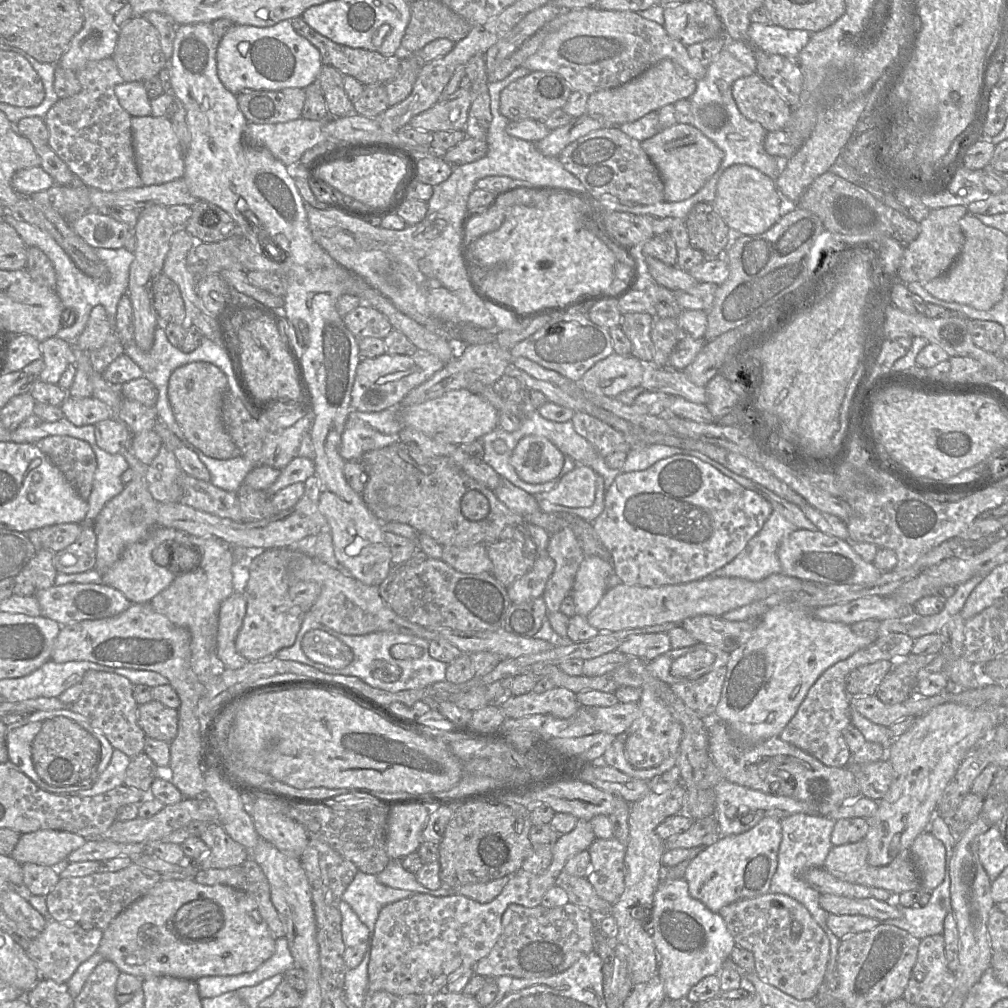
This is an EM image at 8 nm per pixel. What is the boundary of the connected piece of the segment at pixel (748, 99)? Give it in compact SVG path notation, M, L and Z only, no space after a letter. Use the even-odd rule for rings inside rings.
M756 72L736 80L732 85L732 96L741 114L760 123L767 132L783 130L791 118L793 108Z

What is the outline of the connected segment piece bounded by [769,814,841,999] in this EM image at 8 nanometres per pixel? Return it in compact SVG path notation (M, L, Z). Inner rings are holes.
M794 814L780 820L781 841L777 852L777 868L772 877L769 892L787 895L803 905L815 922L824 930L830 941L830 957L827 965L823 990L836 999L838 974L836 972L838 948L841 940L827 927L828 913L819 905L820 894L800 878L804 869L811 867L822 868L825 859L832 849L831 833L835 825L834 820L819 814Z

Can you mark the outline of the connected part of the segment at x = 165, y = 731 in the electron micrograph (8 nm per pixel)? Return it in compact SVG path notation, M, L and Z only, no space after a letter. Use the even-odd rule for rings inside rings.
M152 699L138 705L138 725L147 738L165 741L170 745L177 734L178 711Z

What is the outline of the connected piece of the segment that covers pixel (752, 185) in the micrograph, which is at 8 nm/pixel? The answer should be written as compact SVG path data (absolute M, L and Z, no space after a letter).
M743 164L732 165L723 172L713 204L734 235L762 234L784 215L784 198L776 186L776 180Z

